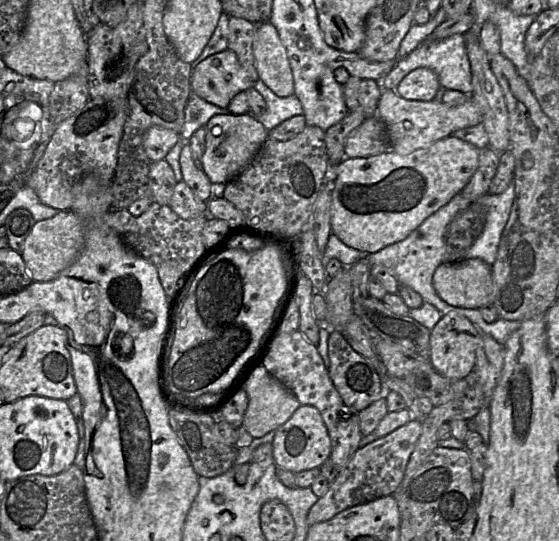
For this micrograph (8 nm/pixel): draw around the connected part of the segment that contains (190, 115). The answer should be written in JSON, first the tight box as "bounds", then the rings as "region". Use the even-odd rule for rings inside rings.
{"bounds":[180,90,229,140],"region":[[[191,90],[185,108],[184,124],[180,136],[189,140],[193,133],[198,128],[206,126],[214,115],[227,113],[229,113],[227,108],[221,108],[208,102]]]}

